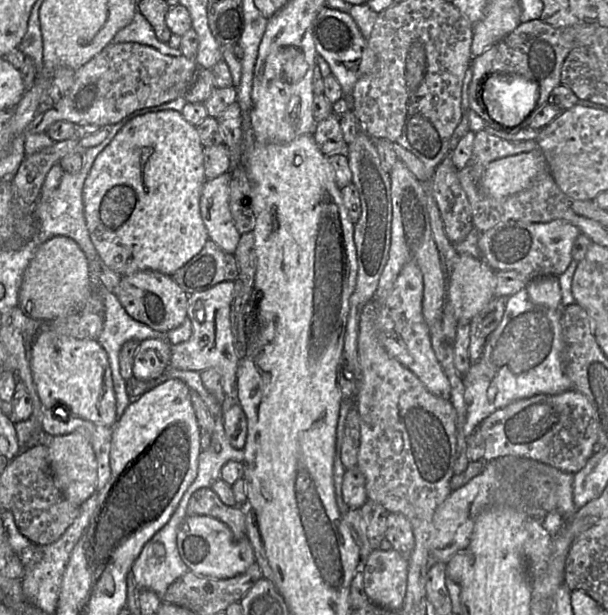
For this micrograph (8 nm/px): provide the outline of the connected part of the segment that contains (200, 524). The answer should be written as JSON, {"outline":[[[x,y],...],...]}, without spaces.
{"outline":[[[186,516],[177,528],[177,548],[189,571],[213,579],[228,579],[244,573],[255,556],[248,538],[235,540],[230,528],[220,520],[206,516]]]}

